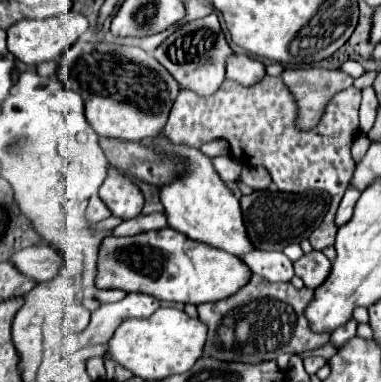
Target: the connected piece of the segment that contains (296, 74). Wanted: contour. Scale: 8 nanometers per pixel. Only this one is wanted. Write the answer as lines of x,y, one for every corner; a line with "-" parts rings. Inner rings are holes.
285,68
281,80
297,100
297,128
301,130
315,128
329,100
353,84
353,78
343,70
325,68

